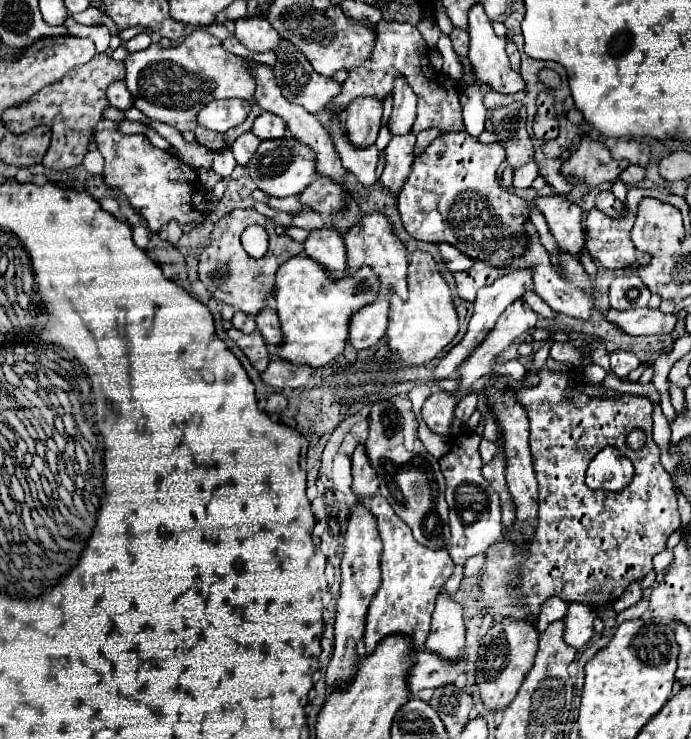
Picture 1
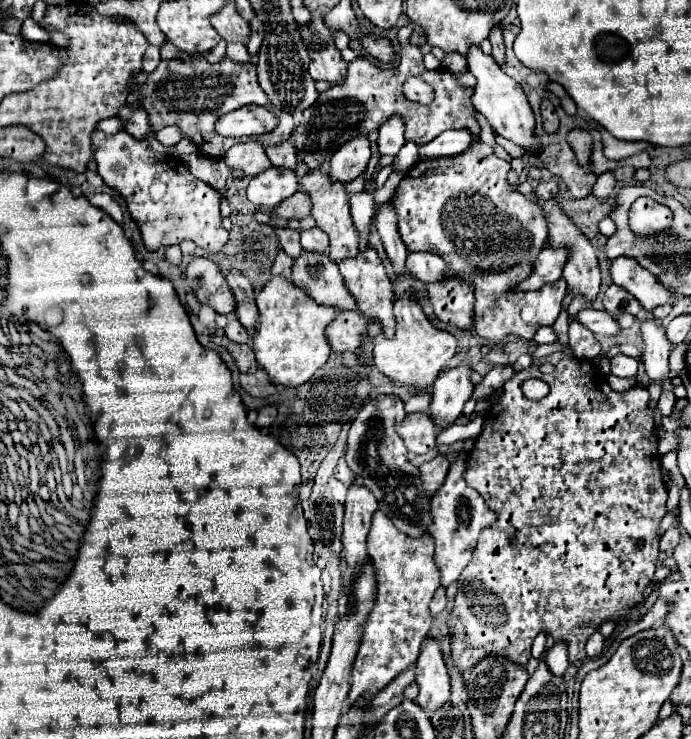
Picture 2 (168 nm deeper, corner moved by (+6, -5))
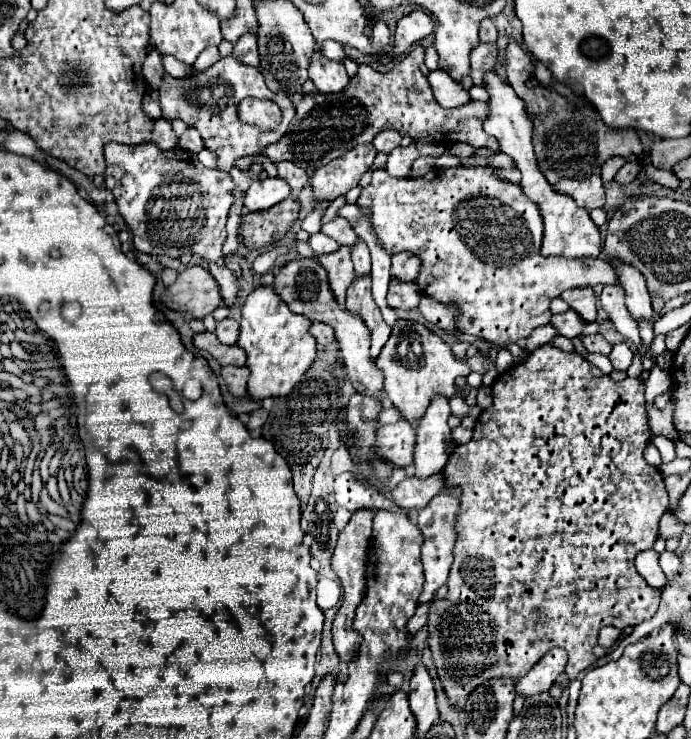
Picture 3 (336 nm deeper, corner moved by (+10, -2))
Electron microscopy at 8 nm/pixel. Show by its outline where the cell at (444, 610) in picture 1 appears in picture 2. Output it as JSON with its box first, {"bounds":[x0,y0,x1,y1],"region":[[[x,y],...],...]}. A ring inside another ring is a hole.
{"bounds":[415,639,449,717],"region":[[[431,639],[423,645],[419,659],[417,659],[417,671],[415,671],[415,683],[419,685],[419,695],[415,703],[431,717],[437,709],[445,705],[449,699],[449,673],[443,661],[443,655],[439,651],[439,641]]]}

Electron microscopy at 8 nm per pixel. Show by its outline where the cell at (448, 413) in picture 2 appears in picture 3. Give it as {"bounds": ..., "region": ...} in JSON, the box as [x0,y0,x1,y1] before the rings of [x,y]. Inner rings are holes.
{"bounds":[415,396,451,478],"region":[[[433,396],[425,416],[417,422],[417,446],[415,446],[415,474],[419,478],[441,472],[449,460],[451,428],[447,418],[451,416],[449,398]]]}

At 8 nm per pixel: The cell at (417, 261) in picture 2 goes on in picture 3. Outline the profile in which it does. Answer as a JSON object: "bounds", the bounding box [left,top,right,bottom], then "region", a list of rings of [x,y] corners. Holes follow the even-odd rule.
{"bounds":[391,252,421,280],"region":[[[399,252],[391,256],[391,276],[399,280],[415,280],[421,270],[421,260],[415,254]]]}

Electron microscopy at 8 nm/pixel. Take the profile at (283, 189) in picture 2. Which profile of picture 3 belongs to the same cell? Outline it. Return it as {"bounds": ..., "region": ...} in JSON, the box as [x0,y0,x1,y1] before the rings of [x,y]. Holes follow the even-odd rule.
{"bounds":[245,176,291,212],"region":[[[269,176],[265,180],[253,180],[249,190],[245,192],[245,208],[251,212],[265,210],[289,196],[291,196],[291,188],[279,176],[275,176],[275,178]]]}

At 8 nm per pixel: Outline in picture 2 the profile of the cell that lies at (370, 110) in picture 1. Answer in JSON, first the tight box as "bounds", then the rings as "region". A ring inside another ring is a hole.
{"bounds":[329,135,371,183],"region":[[[359,135],[353,141],[345,143],[339,151],[335,151],[329,163],[331,165],[329,177],[333,177],[333,181],[349,183],[367,171],[369,159],[371,159],[369,139],[365,135]]]}

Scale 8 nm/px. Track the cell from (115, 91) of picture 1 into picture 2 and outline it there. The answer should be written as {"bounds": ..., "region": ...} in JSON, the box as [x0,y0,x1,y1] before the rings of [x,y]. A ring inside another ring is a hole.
{"bounds":[119,105,153,139],"region":[[[127,105],[119,111],[121,119],[125,119],[125,131],[133,137],[147,139],[153,133],[153,127],[149,125],[149,115],[145,115],[145,109],[129,109]]]}

